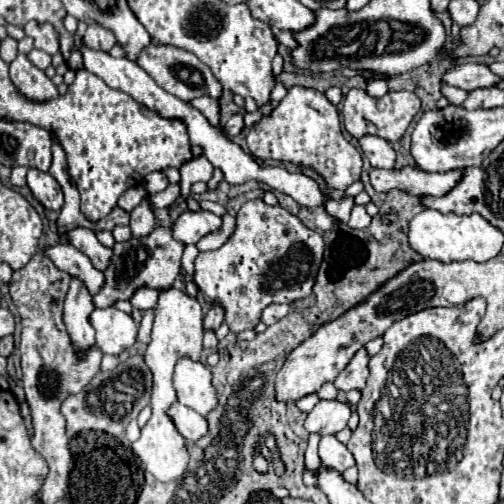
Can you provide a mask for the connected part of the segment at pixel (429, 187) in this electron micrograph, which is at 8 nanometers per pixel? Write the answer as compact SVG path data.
M404 166L402 170L372 170L370 182L376 192L400 188L412 196L444 196L458 184L462 172L464 170L432 174L416 166Z

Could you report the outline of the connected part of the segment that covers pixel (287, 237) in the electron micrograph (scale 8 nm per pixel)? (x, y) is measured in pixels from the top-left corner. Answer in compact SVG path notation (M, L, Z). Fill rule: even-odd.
M256 198L240 208L240 212L236 214L236 228L224 246L220 246L218 250L200 252L196 256L194 282L204 296L208 296L212 302L218 302L224 308L224 322L234 334L238 334L242 330L254 328L260 322L260 314L268 304L292 304L294 300L310 296L322 262L322 254L324 240L318 232L304 226L300 218L296 218L282 206L268 206L262 198Z

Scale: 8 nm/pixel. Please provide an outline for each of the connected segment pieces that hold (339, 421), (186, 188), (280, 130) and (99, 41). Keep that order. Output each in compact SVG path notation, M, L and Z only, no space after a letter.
M320 400L312 412L308 414L304 428L312 434L338 434L346 428L346 422L350 418L352 410L348 404L342 404L338 400Z
M198 156L198 158L186 162L180 168L180 174L182 174L182 180L180 180L180 196L172 204L173 207L186 201L186 198L190 196L190 186L194 182L200 182L200 180L202 182L208 182L212 178L212 174L214 174L214 166L204 156Z
M292 86L272 114L252 126L248 132L248 148L256 158L276 158L278 162L310 166L338 190L346 190L352 182L360 180L362 172L362 156L342 136L336 106L328 102L324 92L314 88Z
M92 24L92 26L86 28L84 46L92 48L92 50L104 50L104 52L108 52L114 44L116 44L114 34L110 30L102 28L100 24Z

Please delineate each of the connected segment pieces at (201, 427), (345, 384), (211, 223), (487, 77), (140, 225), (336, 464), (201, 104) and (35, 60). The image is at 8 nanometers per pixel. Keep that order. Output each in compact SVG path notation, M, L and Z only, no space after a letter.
M172 404L168 408L168 416L172 416L172 422L176 424L176 430L186 438L186 440L198 440L208 432L208 424L204 416L194 412L188 406L182 404Z
M358 350L354 354L354 358L348 362L348 366L338 374L338 378L334 380L334 386L338 390L362 390L366 386L368 380L368 354L366 350Z
M186 210L172 224L172 236L184 244L196 244L202 236L218 230L222 226L222 218L206 212L206 210Z
M456 64L442 76L442 82L462 88L466 92L496 86L500 80L502 80L500 76L496 76L488 66L482 64L462 64L462 66Z
M146 198L140 202L140 206L136 206L130 212L130 228L132 228L132 236L134 238L148 236L148 232L152 232L152 228L154 228L154 214L152 214L152 208L150 208Z
M322 436L318 454L320 454L320 464L324 468L332 468L332 470L336 470L340 474L346 468L350 468L350 466L356 464L354 458L352 458L352 454L350 454L350 450L336 436Z
M200 96L196 100L190 102L194 108L198 108L214 126L218 126L220 122L220 102L218 100L212 100L208 96Z
M32 50L30 54L28 54L28 58L30 58L30 62L34 64L34 66L38 66L40 70L44 70L46 66L50 66L50 54L46 54L46 52L42 52L42 50Z

